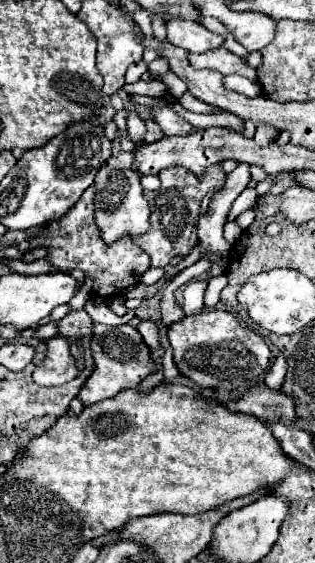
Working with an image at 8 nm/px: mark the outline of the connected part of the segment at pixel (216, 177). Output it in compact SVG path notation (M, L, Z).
M220 163L205 170L201 177L190 173L186 167L170 167L160 171L160 189L146 191L146 199L150 203L150 231L146 235L138 235L132 241L148 253L152 267L166 267L172 259L186 257L196 245L196 225L198 219L206 213L208 203L216 191L222 189L226 181L226 173Z

